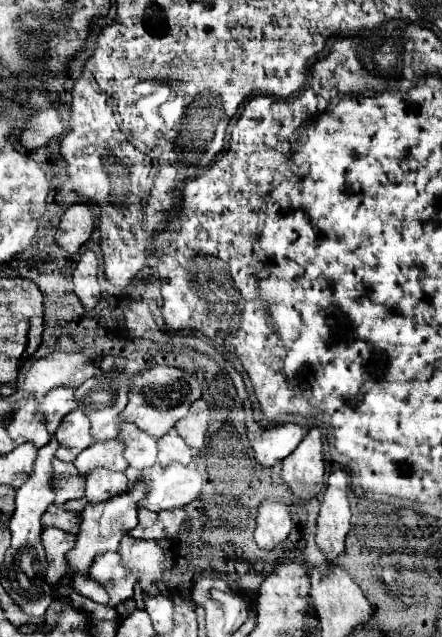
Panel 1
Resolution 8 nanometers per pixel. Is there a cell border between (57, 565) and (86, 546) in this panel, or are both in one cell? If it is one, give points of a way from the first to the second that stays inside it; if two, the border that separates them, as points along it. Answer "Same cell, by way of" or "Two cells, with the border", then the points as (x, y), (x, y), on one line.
Two cells, with the border (61, 583), (62, 578), (66, 576), (69, 570), (67, 555), (70, 550), (75, 548), (77, 535)

